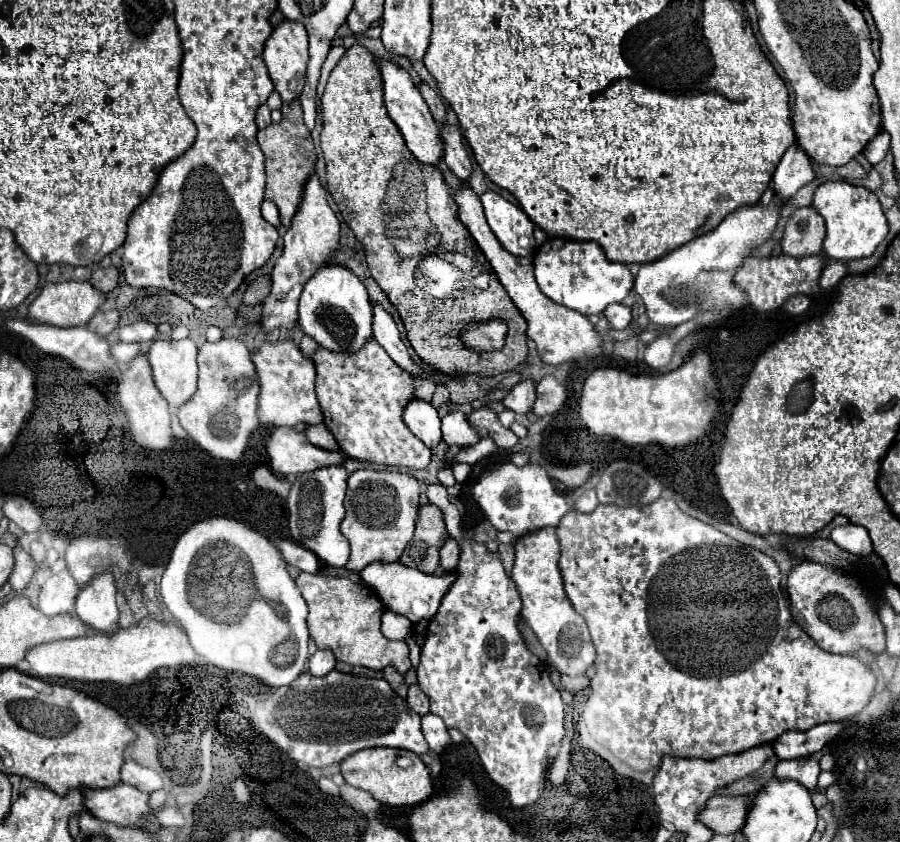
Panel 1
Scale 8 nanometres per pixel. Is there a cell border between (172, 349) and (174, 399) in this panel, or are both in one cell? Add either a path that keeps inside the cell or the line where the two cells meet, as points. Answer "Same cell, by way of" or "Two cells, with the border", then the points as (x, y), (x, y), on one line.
Same cell, by way of (176, 374)

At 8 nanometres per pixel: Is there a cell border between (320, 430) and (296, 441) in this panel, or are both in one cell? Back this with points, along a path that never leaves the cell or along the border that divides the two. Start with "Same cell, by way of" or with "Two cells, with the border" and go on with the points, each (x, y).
Two cells, with the border (305, 432), (306, 438), (314, 446), (319, 446), (320, 448), (323, 448), (324, 450), (329, 450), (330, 452), (339, 451)

